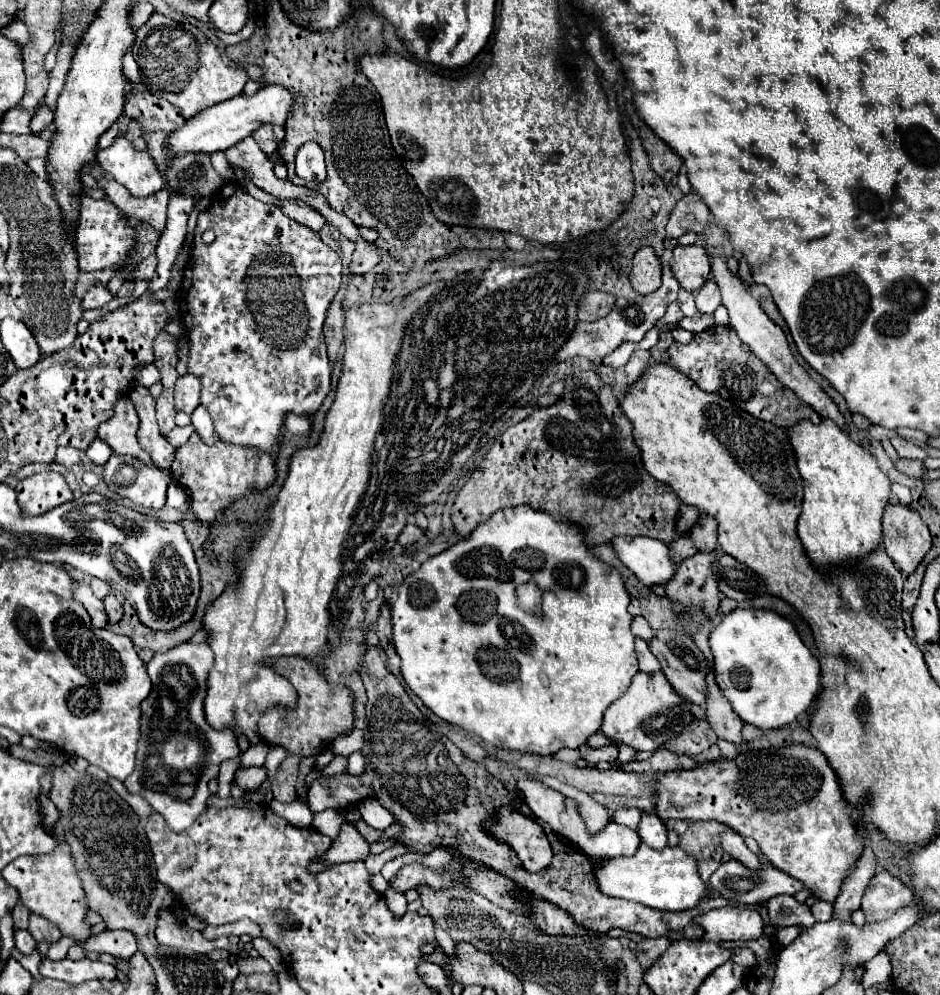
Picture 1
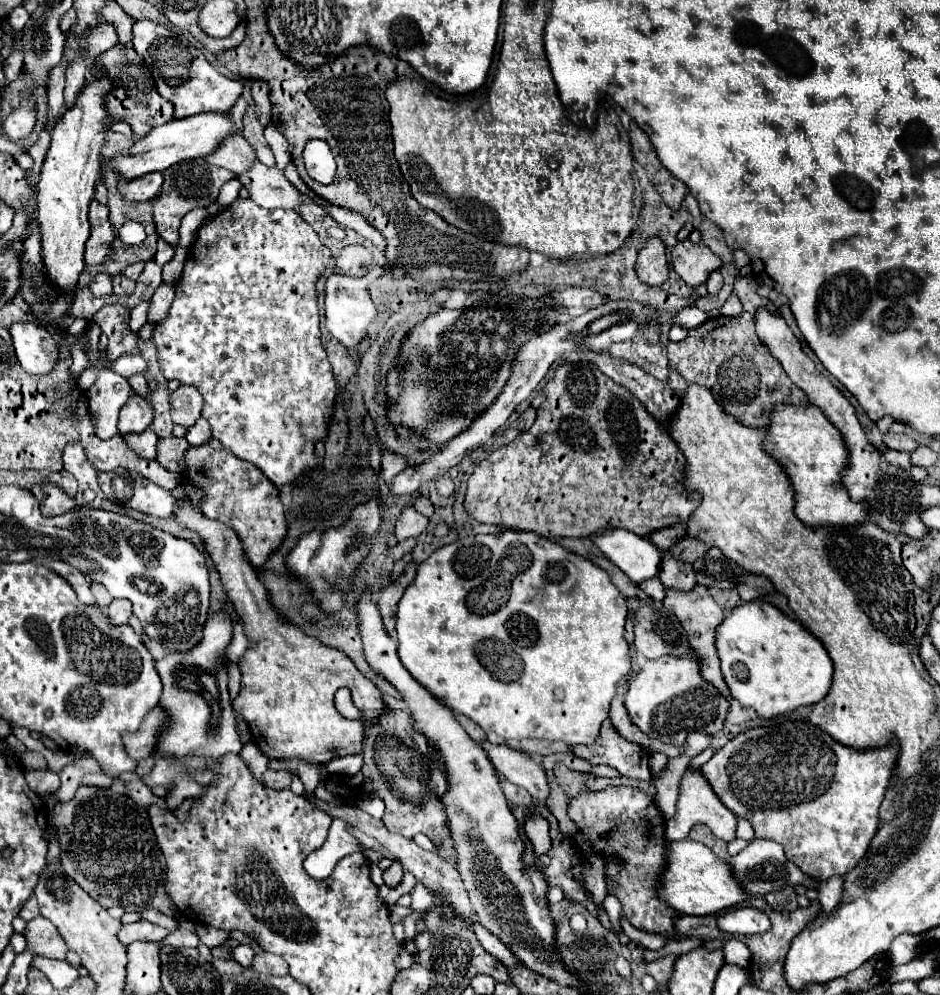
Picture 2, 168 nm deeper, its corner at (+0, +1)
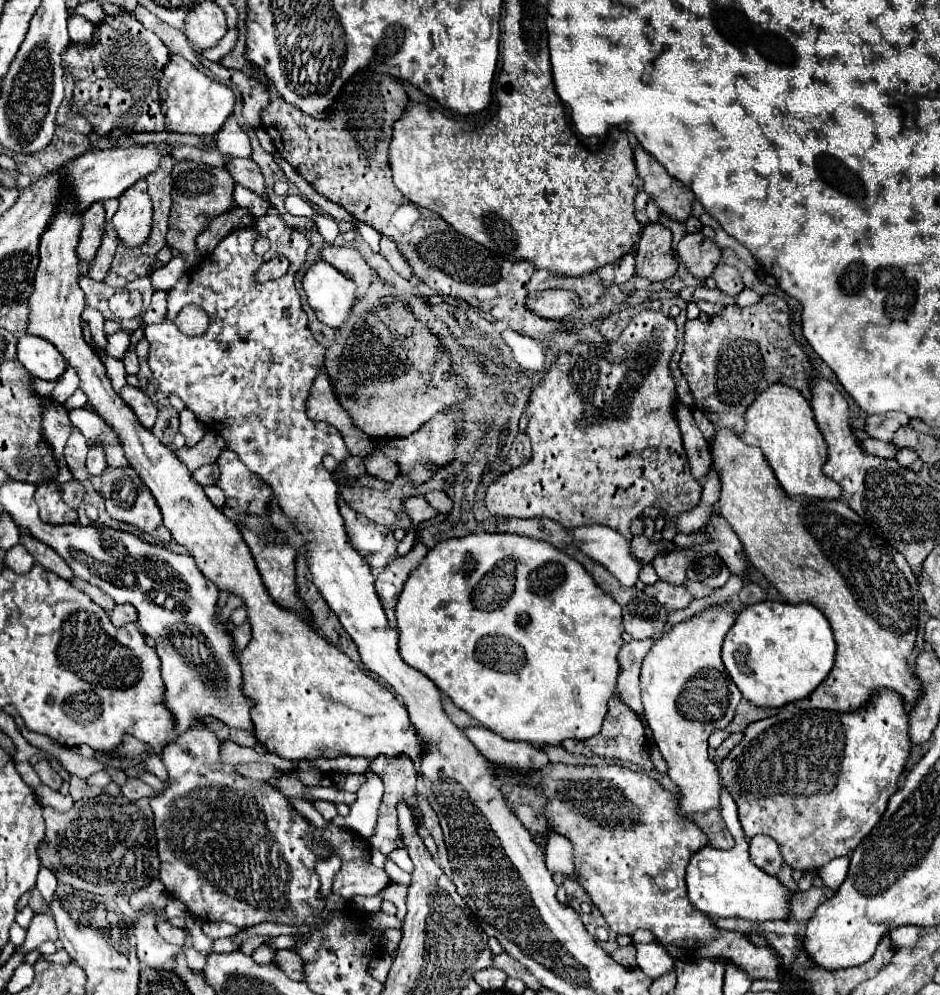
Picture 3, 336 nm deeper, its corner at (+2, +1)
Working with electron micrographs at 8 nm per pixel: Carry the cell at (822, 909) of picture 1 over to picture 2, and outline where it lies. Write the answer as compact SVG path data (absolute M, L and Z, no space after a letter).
M831 877L827 881L821 881L821 885L819 885L819 903L823 905L825 913L833 911L839 905L841 891L843 891L843 881L839 881L839 877Z

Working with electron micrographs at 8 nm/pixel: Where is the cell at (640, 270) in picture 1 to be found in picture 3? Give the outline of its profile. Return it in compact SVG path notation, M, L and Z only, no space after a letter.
M653 223L643 227L641 241L637 243L637 275L649 281L665 281L673 277L677 271L677 261L671 251L671 231L661 223Z

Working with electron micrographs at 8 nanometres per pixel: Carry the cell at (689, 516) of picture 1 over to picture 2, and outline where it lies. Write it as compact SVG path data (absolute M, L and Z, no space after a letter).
M671 525L667 529L659 529L651 535L647 535L647 539L659 549L659 551L667 551L671 549L679 539L683 539L687 535L687 525Z

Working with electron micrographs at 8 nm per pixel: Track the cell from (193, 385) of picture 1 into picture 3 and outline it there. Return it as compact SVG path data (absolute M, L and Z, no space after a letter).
M183 409L179 413L179 421L181 421L181 435L185 437L187 445L195 445L203 435L205 435L205 425L201 425L201 421L193 415L193 411L189 409Z

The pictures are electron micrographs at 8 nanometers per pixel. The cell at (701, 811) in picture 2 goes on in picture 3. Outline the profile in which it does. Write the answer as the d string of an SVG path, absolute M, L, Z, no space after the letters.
M721 607L705 609L661 637L645 655L641 667L643 713L669 765L669 777L679 787L677 805L679 815L685 819L707 809L721 809L721 783L717 767L707 759L707 739L715 729L731 723L741 701L741 693L729 681L721 661L721 643L733 623L731 611Z

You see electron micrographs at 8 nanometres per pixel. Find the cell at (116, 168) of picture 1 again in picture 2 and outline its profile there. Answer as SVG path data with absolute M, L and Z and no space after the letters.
M147 173L147 177L139 177L135 181L119 181L117 189L125 201L139 203L153 199L163 185L161 173Z

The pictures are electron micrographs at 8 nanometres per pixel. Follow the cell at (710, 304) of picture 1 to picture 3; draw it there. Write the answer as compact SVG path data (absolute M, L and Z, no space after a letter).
M719 263L715 267L715 273L713 273L713 279L717 283L717 289L721 293L727 293L727 295L737 295L745 285L741 281L741 275L737 269L725 265L725 263Z

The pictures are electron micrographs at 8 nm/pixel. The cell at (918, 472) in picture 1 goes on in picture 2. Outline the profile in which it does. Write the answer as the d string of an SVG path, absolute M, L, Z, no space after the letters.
M887 449L887 451L883 451L883 455L885 455L885 459L887 459L889 463L893 463L893 465L897 465L897 467L903 467L903 469L909 469L909 467L911 467L911 459L909 459L909 455L903 453L903 451Z

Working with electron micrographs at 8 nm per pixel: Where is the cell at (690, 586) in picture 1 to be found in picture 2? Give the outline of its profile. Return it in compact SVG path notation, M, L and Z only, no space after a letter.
M697 585L691 593L685 593L685 591L675 591L675 589L667 589L667 595L663 599L663 605L665 609L669 609L673 615L677 615L677 619L681 621L683 629L687 631L687 637L689 637L689 645L691 649L701 657L703 661L703 677L707 681L711 681L725 697L729 697L729 689L723 681L723 675L721 675L721 669L719 669L719 657L717 657L717 649L715 649L715 633L717 633L717 627L721 625L723 621L723 609L713 601L713 597L709 595L707 587L701 587Z

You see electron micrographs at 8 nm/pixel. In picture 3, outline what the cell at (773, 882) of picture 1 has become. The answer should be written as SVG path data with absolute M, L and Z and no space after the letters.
M757 835L751 839L749 855L751 855L751 861L771 877L777 877L777 873L783 867L781 851L779 851L777 843L767 835Z

